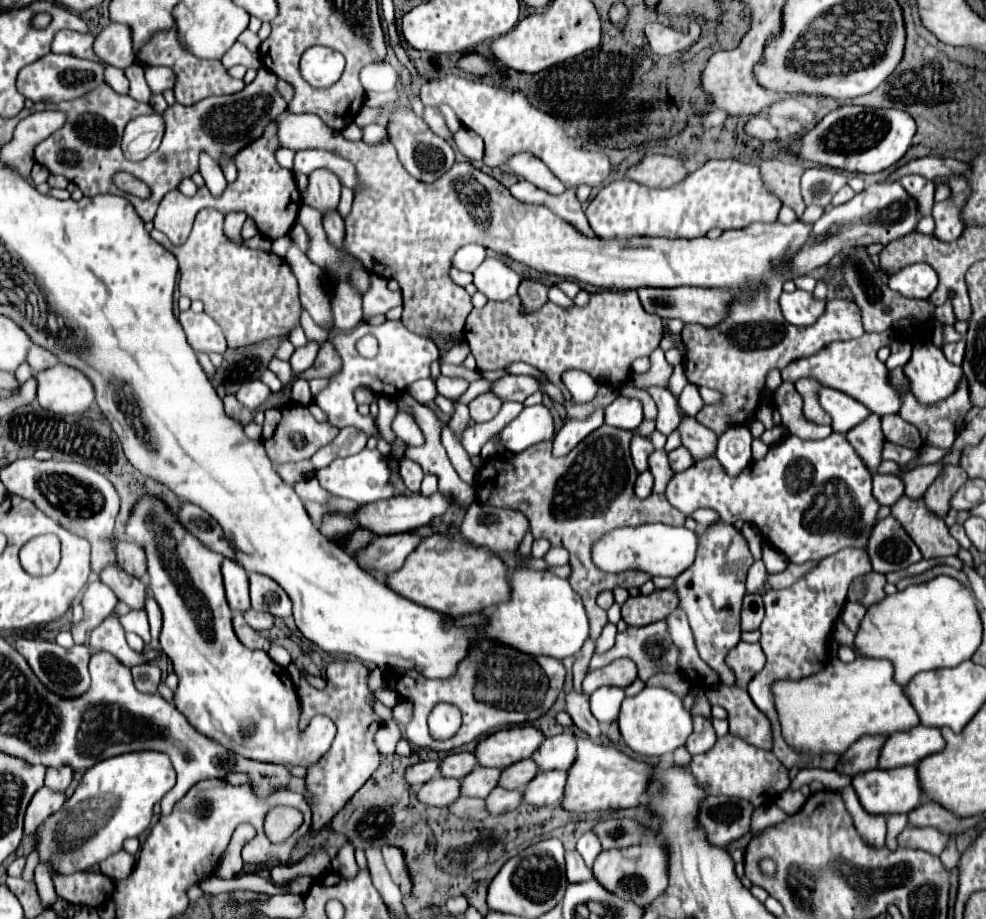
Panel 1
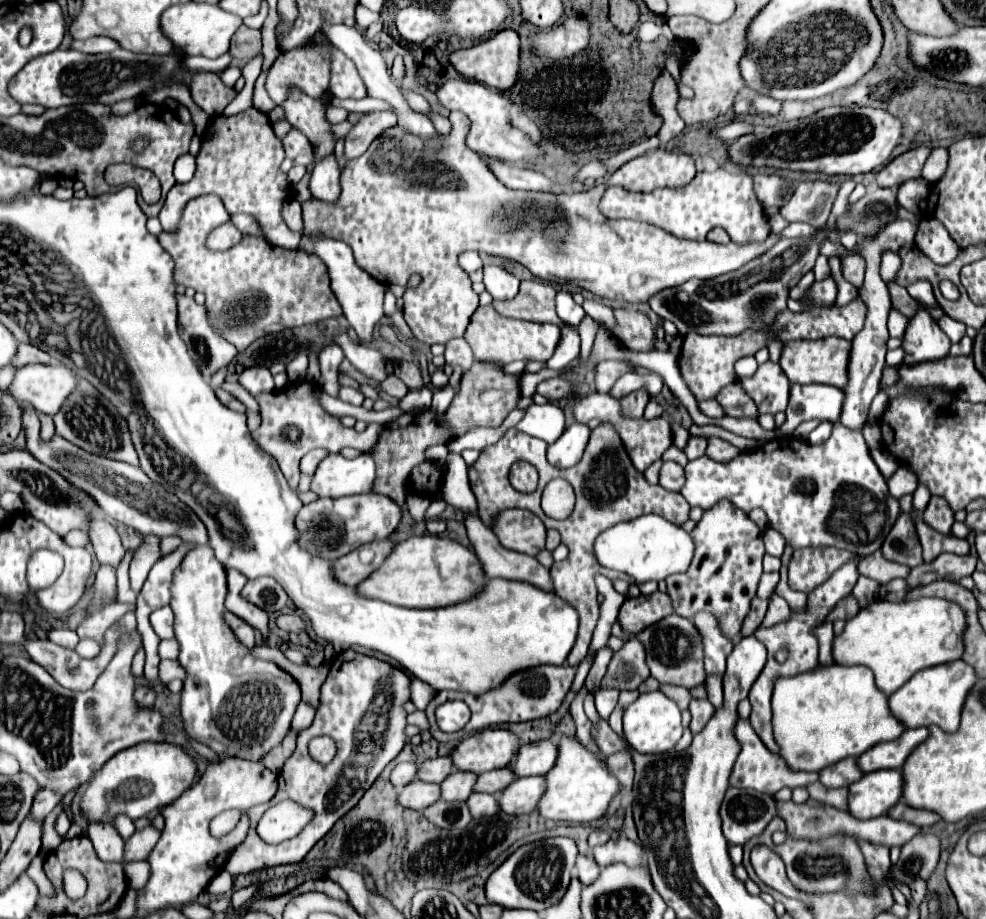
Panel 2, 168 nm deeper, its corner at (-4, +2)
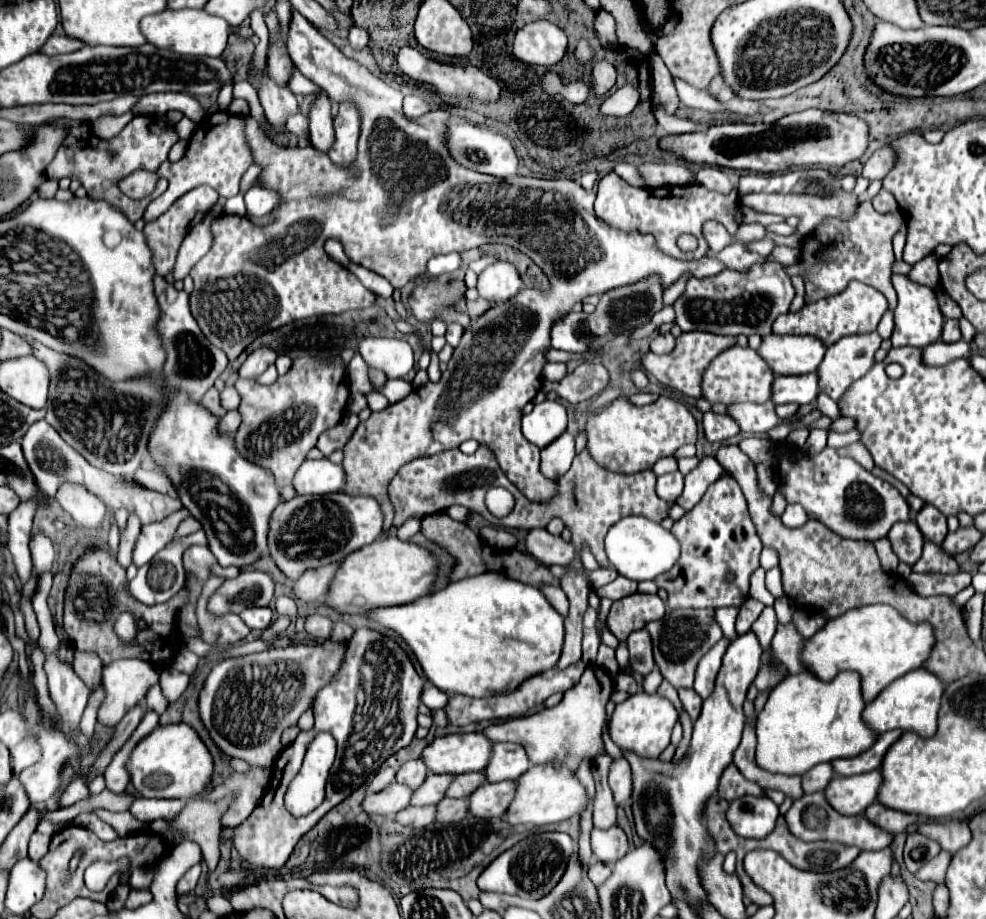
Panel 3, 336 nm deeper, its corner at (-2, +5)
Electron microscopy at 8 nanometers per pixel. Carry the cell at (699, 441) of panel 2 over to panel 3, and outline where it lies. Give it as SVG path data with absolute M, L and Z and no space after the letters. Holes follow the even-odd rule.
M712 411L704 413L702 427L704 427L706 441L710 441L710 443L724 441L724 439L730 439L730 437L734 437L734 435L740 433L740 429L738 429L738 425L734 423L732 417L718 415L718 413L712 413Z

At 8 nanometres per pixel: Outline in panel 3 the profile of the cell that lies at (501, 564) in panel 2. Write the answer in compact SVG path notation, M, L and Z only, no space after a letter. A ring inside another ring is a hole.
M542 585L542 593L550 601L550 605L558 613L562 613L562 617L568 615L568 599L566 599L566 593L560 587L556 587L556 585Z

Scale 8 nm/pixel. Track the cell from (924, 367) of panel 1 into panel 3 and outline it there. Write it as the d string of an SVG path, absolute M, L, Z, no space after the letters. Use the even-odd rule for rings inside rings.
M892 275L894 289L898 293L898 307L894 309L894 333L892 333L892 347L918 347L924 349L926 345L938 341L942 337L942 325L944 325L944 315L938 309L936 295L930 287L918 285L914 281L908 281L906 275Z

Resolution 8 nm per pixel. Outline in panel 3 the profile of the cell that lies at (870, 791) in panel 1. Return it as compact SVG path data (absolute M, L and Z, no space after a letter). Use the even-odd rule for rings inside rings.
M876 769L862 775L852 775L852 777L836 775L824 793L830 805L838 813L860 815L866 811L868 805L876 801L880 785L882 785L882 773Z

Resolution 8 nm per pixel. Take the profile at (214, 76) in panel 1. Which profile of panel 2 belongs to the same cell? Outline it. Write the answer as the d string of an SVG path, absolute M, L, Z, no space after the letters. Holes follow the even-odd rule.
M196 74L190 86L192 100L210 116L222 114L222 110L234 100L236 92L234 88L228 88L222 84L218 74Z

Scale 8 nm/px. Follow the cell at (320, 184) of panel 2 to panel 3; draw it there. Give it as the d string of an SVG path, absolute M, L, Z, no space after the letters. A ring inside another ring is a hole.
M326 93L316 97L308 119L310 119L312 147L318 149L320 153L328 155L328 151L334 143L334 127L332 127L332 115L330 115L330 99L326 97Z

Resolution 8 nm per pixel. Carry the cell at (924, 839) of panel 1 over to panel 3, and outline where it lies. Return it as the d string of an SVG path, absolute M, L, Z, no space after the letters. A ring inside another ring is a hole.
M810 793L810 795L802 795L800 799L794 801L794 805L788 809L788 813L784 815L790 833L794 833L794 837L802 839L802 841L836 841L836 843L844 843L844 845L856 845L858 849L868 849L868 851L878 851L884 849L886 845L890 845L894 841L894 835L880 829L878 825L874 825L870 819L866 819L864 815L840 815L836 813L836 809L826 801L824 793Z

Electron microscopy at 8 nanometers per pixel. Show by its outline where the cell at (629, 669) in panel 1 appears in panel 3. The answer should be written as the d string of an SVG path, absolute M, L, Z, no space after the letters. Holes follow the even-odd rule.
M646 629L634 631L628 639L628 651L630 651L630 659L628 659L628 669L624 669L624 673L640 673L640 675L648 675L654 669L654 659L652 659L652 643L650 643L650 635Z

